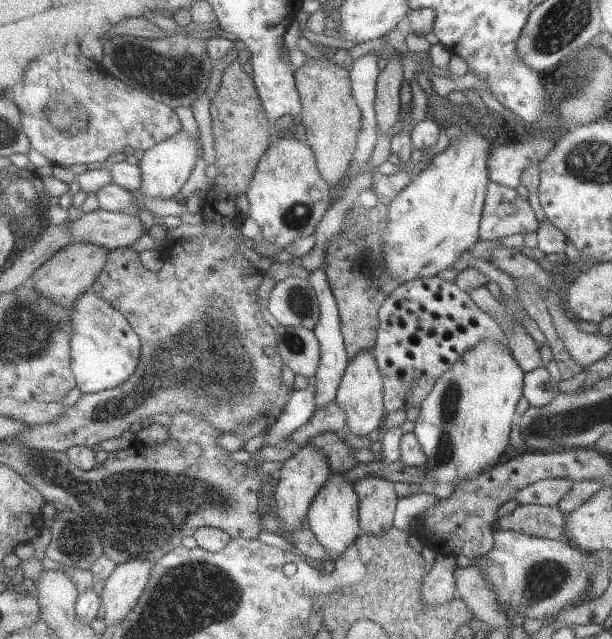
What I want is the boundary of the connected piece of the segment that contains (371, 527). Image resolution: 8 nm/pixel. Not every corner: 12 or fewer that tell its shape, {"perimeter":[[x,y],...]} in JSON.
{"perimeter":[[367,474],[354,479],[363,534],[393,527],[394,482]]}

